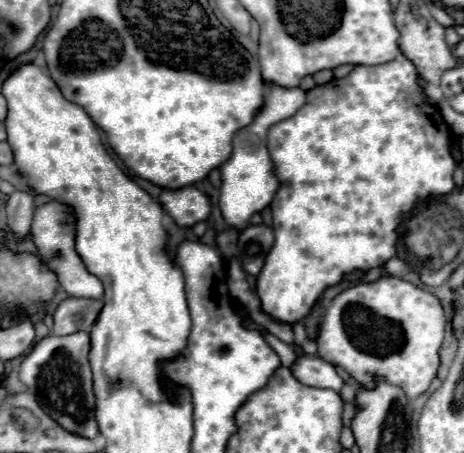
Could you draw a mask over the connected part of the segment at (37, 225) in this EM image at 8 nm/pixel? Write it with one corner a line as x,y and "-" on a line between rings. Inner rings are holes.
48,201
44,205
40,205
34,211
34,221
32,221
32,235
34,235
34,243
38,247
40,257
44,257
48,261
48,265
52,267
52,271
58,275
60,287
72,295
72,297
90,297
90,299
102,299
104,297
104,285
100,283
100,279
92,273
88,273
88,269
84,267
80,255
74,249
74,241
76,241
76,213
70,205
64,205
60,201

